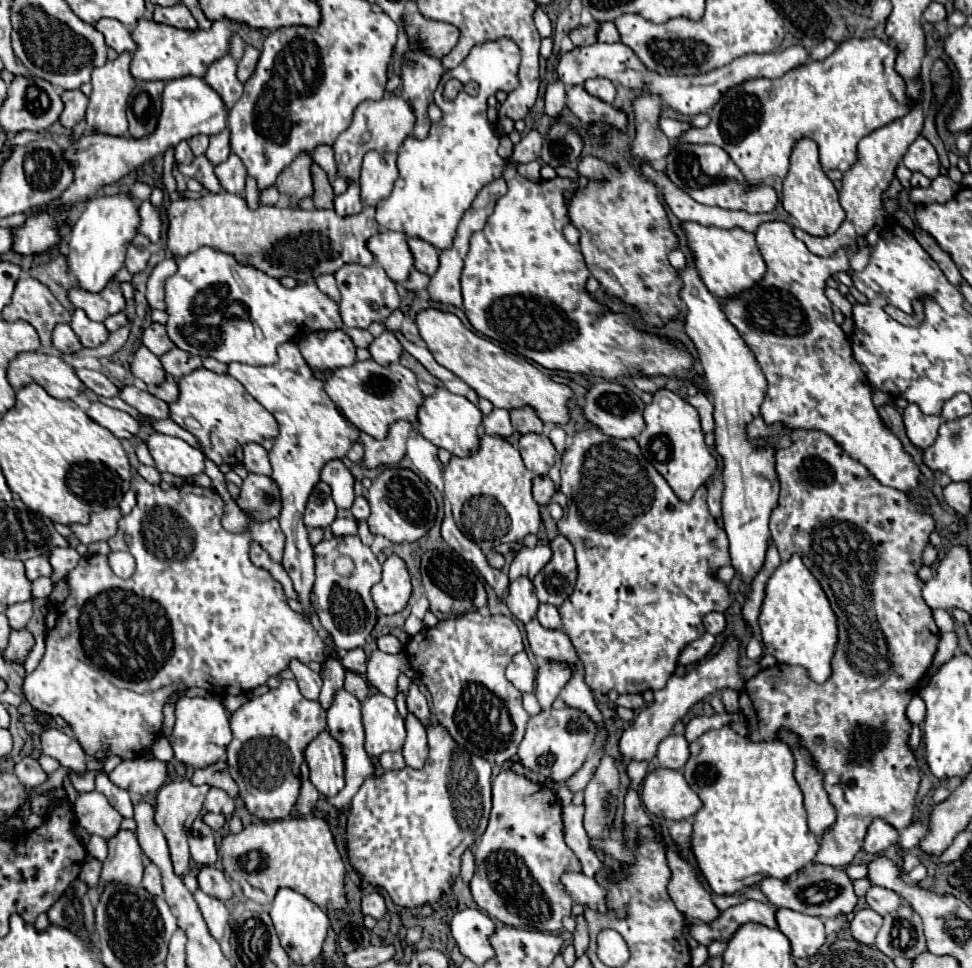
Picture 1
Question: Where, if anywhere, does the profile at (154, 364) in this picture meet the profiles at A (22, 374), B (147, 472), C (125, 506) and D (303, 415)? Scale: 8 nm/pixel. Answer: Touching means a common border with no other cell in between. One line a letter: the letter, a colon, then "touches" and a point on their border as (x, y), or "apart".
A: apart
B: apart
C: apart
D: apart

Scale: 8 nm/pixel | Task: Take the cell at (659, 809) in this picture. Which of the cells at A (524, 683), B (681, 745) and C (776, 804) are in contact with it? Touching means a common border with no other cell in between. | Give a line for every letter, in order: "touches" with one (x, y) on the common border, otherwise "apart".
A: apart
B: touches (669, 768)
C: touches (695, 793)

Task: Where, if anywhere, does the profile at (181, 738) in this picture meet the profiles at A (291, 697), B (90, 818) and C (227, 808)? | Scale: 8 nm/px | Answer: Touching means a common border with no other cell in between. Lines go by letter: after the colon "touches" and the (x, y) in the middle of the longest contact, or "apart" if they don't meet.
A: touches (231, 736)
B: apart
C: apart

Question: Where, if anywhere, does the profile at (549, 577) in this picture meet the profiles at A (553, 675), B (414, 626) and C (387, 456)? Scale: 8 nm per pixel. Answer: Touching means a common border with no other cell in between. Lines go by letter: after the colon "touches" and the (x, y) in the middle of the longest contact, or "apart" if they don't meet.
A: apart
B: apart
C: apart

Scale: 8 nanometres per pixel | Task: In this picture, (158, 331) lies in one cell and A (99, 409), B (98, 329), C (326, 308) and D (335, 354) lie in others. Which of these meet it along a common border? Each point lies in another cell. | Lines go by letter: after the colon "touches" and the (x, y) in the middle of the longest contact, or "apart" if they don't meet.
A: apart
B: apart
C: touches (167, 335)
D: apart

